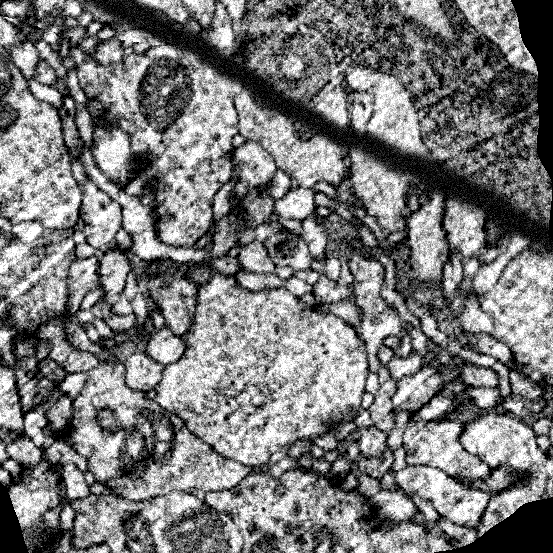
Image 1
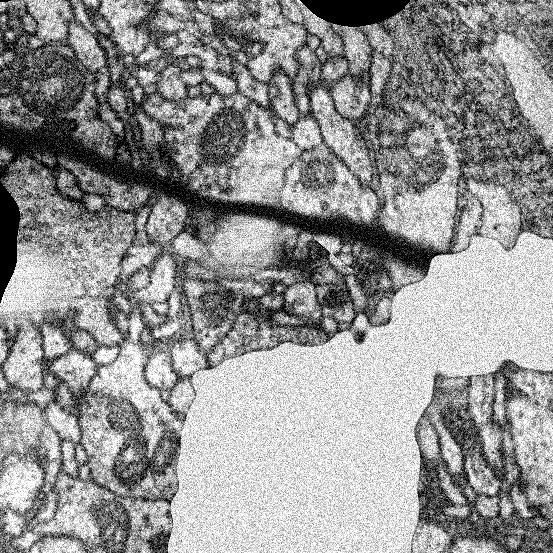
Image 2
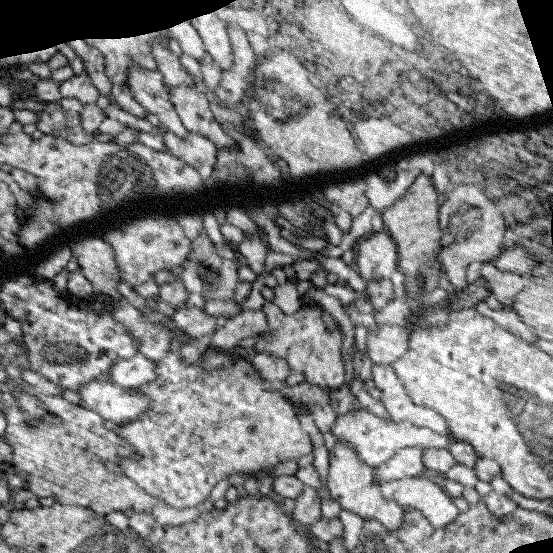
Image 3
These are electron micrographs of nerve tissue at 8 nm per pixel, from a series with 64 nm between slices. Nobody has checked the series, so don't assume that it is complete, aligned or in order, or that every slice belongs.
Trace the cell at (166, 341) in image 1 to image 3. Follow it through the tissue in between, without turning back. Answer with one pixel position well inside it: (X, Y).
(131, 374)

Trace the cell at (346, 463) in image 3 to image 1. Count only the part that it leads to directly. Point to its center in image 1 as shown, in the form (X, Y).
(437, 443)

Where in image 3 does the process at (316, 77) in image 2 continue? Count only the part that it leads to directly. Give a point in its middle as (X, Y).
(172, 69)

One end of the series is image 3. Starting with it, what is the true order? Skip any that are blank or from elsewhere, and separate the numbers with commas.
3, 1, 2

